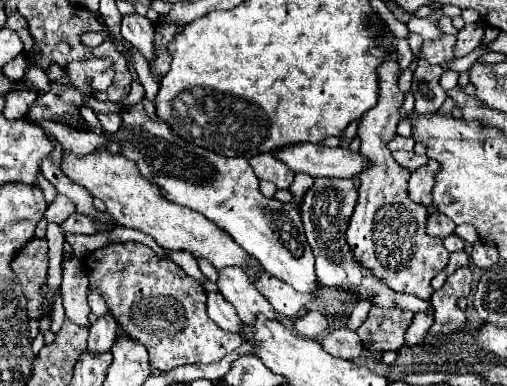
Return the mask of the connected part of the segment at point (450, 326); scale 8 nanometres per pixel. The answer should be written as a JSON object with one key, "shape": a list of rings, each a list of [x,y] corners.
{"shape":[[[460,268],[446,278],[440,290],[432,294],[430,302],[434,306],[434,326],[426,336],[426,344],[434,344],[434,334],[440,334],[440,332],[450,334],[454,330],[464,328],[468,318],[462,310],[456,308],[456,302],[470,294],[470,286],[472,286],[470,268]]]}

